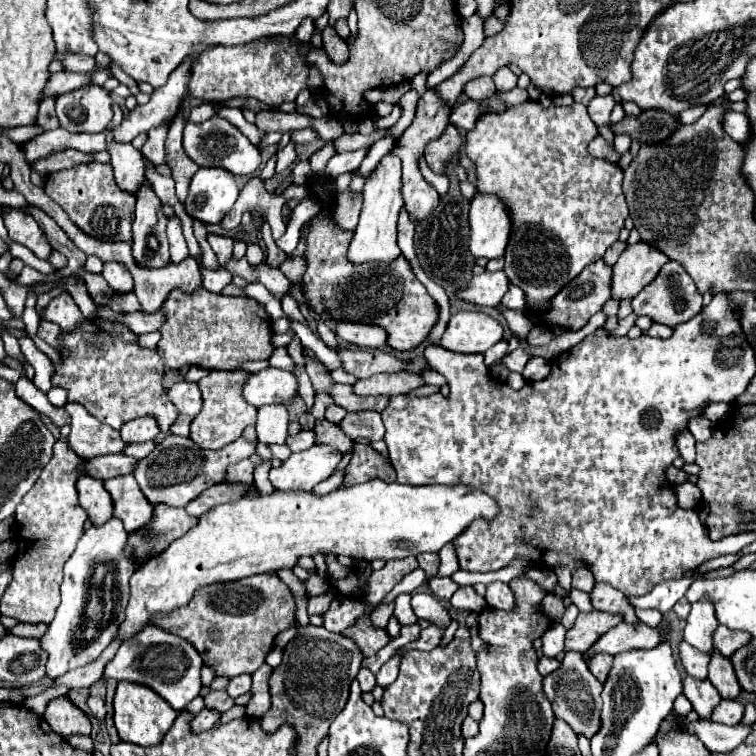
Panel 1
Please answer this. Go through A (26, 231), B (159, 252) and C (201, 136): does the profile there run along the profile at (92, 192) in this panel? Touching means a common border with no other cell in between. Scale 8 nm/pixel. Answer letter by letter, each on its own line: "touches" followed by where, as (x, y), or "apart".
A: apart
B: touches (133, 219)
C: apart

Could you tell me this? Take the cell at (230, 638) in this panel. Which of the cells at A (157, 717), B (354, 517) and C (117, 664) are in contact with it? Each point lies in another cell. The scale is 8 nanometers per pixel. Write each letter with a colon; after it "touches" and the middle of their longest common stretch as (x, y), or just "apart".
A: apart
B: touches (209, 585)
C: touches (182, 639)

